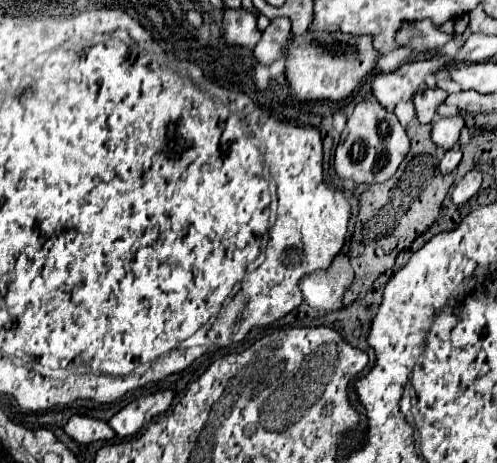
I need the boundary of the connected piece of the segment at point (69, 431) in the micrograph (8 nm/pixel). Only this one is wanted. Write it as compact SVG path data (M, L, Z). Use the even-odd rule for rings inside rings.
M73 416L65 424L63 430L71 440L75 440L79 444L91 444L91 442L97 442L97 440L115 438L115 432L111 430L111 426L107 422L87 418L87 416Z

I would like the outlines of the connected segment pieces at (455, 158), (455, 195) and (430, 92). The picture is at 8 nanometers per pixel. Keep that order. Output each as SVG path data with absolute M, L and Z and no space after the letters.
M455 146L455 148L451 148L451 150L445 152L445 156L443 156L441 164L439 164L439 166L441 166L441 172L443 172L443 174L453 172L453 170L459 166L459 162L461 162L461 148Z
M471 170L469 174L465 174L465 176L455 184L455 188L453 188L453 192L451 192L451 200L453 200L455 204L463 204L463 202L467 202L471 196L477 194L479 186L481 186L481 172L479 172L479 170Z
M421 88L413 96L415 112L421 124L429 124L435 116L435 108L447 98L447 92L441 88Z

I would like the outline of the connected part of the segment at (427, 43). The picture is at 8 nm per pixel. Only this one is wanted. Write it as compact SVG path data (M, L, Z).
M421 20L417 24L405 24L405 28L397 34L397 44L411 46L415 54L421 54L427 50L439 50L449 40L451 36L439 32L439 28L433 28L429 20Z

